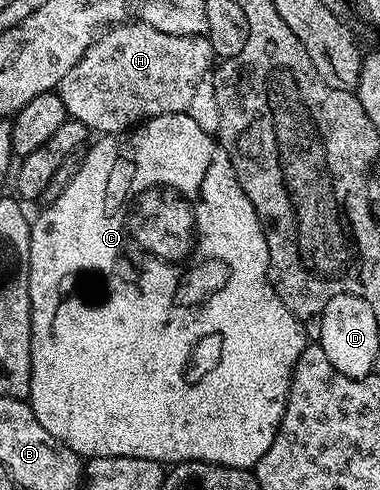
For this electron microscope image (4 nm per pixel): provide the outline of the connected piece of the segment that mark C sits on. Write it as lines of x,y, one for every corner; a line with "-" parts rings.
187,113
181,115
161,115
155,119
148,119
146,122
138,124
137,127
132,127
128,131
116,135
102,135
95,139
98,140
94,144
91,142
85,148
82,155
80,173
76,173
76,177
72,177
72,182
69,183
68,189
64,189
64,193
60,193
60,197
56,197
56,201
45,204
41,208
43,211
39,213
38,220
35,218
30,224
28,293
32,301
32,337
30,338
32,365
30,366
30,394
28,402
32,413
36,417
36,421
40,421
40,425
44,425
44,429
48,429
48,433
52,433
52,437
56,437
64,445
68,445
68,449
72,449
86,461
99,459
100,457
144,457
163,465
215,463
225,467
252,469
260,461
260,457
264,457
264,453
268,453
268,445
272,445
272,441
276,437
278,426
286,412
286,398
290,392
290,382
294,376
294,366
302,350
308,346
308,336
303,320
297,319
288,309
288,305
284,305
284,301
280,301
276,289
270,284
268,241
264,237
264,229
260,225
256,209
252,205
252,201
248,201
244,189
240,189
240,181
232,169
232,161
228,157
226,150
222,147
222,144
218,142
213,134
200,129
200,126
196,125
192,121
192,117
187,115

